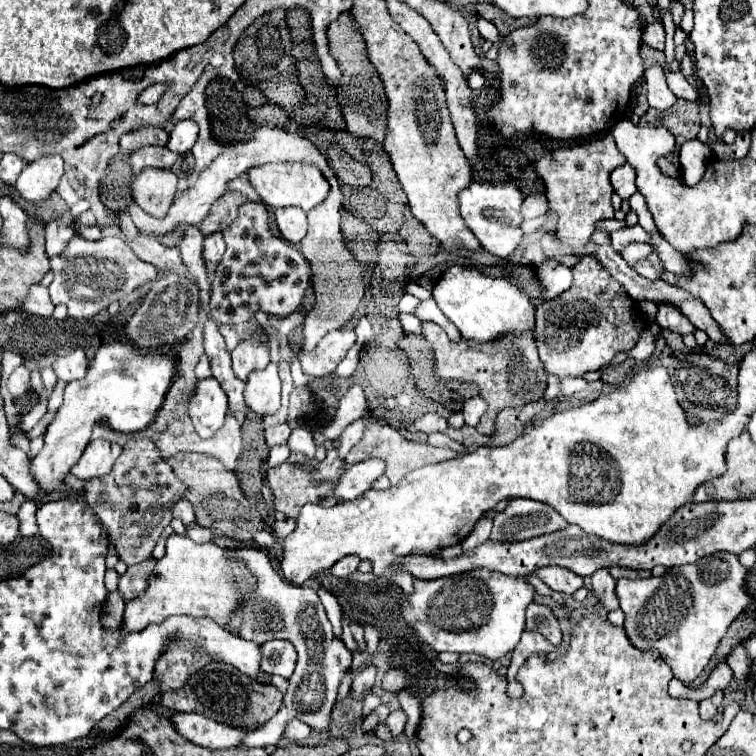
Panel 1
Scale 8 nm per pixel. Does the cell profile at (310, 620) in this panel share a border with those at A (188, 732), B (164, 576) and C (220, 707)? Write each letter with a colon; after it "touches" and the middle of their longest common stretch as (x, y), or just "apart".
A: touches (242, 738)
B: touches (254, 593)
C: touches (271, 718)

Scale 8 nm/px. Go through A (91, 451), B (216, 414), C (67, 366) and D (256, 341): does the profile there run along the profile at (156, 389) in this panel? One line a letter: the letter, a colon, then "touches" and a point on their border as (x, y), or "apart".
A: touches (79, 457)
B: apart
C: touches (84, 375)
D: apart

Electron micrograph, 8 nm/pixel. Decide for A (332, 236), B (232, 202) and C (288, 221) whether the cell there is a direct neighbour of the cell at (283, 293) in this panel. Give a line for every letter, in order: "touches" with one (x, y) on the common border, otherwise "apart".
A: touches (305, 257)
B: touches (236, 216)
C: touches (286, 240)

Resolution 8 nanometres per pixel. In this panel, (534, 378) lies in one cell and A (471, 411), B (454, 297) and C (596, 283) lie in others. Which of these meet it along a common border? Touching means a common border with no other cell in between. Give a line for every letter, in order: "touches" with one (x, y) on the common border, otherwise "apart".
A: touches (486, 408)
B: touches (497, 340)
C: touches (539, 356)

